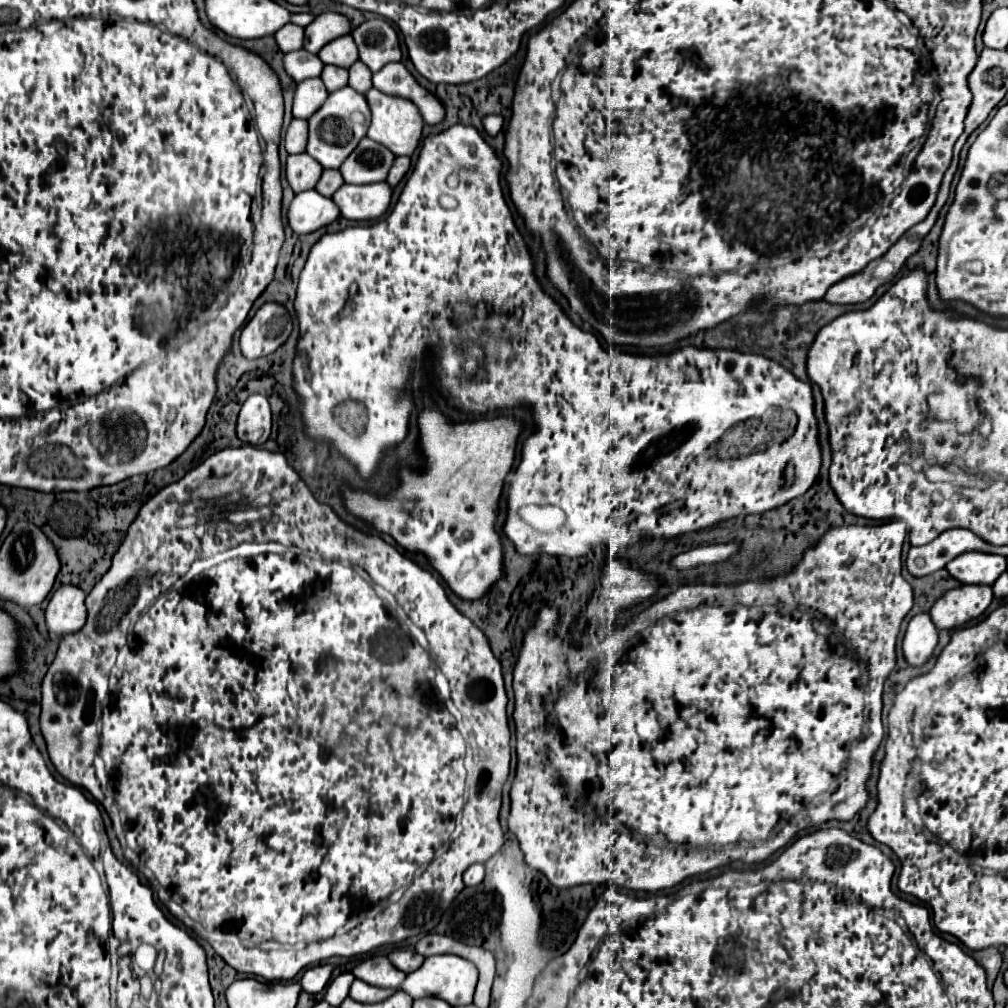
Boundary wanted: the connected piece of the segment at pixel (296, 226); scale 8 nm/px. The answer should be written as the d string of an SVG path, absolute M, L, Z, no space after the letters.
M314 189L298 193L288 207L288 225L296 235L312 233L320 227L330 225L338 217L340 211L336 203Z

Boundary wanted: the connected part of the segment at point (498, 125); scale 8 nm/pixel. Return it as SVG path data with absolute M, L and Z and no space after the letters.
M496 114L484 117L484 129L488 135L496 135L502 129L502 117Z

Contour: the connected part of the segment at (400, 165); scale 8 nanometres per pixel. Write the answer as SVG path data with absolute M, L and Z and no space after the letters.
M396 157L394 163L392 163L392 169L388 173L388 179L386 183L390 187L396 187L400 183L400 179L406 175L406 171L410 169L410 157Z

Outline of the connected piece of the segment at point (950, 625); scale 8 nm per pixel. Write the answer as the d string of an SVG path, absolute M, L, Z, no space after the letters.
M962 585L946 591L930 609L936 629L958 629L972 619L978 619L992 603L992 587Z

